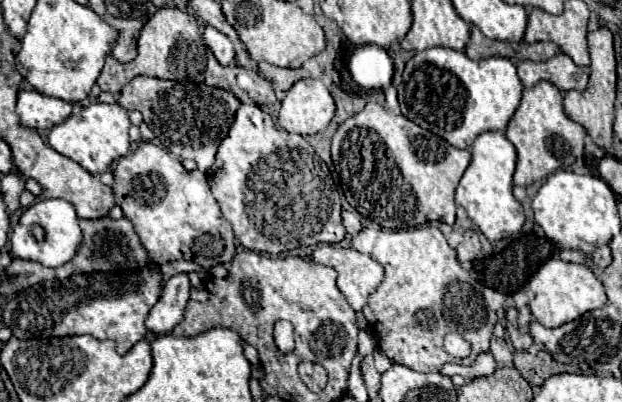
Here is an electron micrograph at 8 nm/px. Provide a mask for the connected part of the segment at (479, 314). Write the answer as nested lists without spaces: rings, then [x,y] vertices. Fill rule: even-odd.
[[[425,224],[405,230],[362,228],[352,238],[352,248],[370,254],[386,272],[384,282],[368,296],[364,316],[372,330],[380,334],[378,346],[392,364],[428,374],[438,372],[446,362],[470,366],[480,352],[488,350],[498,320],[496,312],[486,308],[476,282],[458,264],[456,250],[448,246],[437,226]],[[448,332],[456,332],[470,342],[472,350],[468,358],[446,354],[442,340]]]

